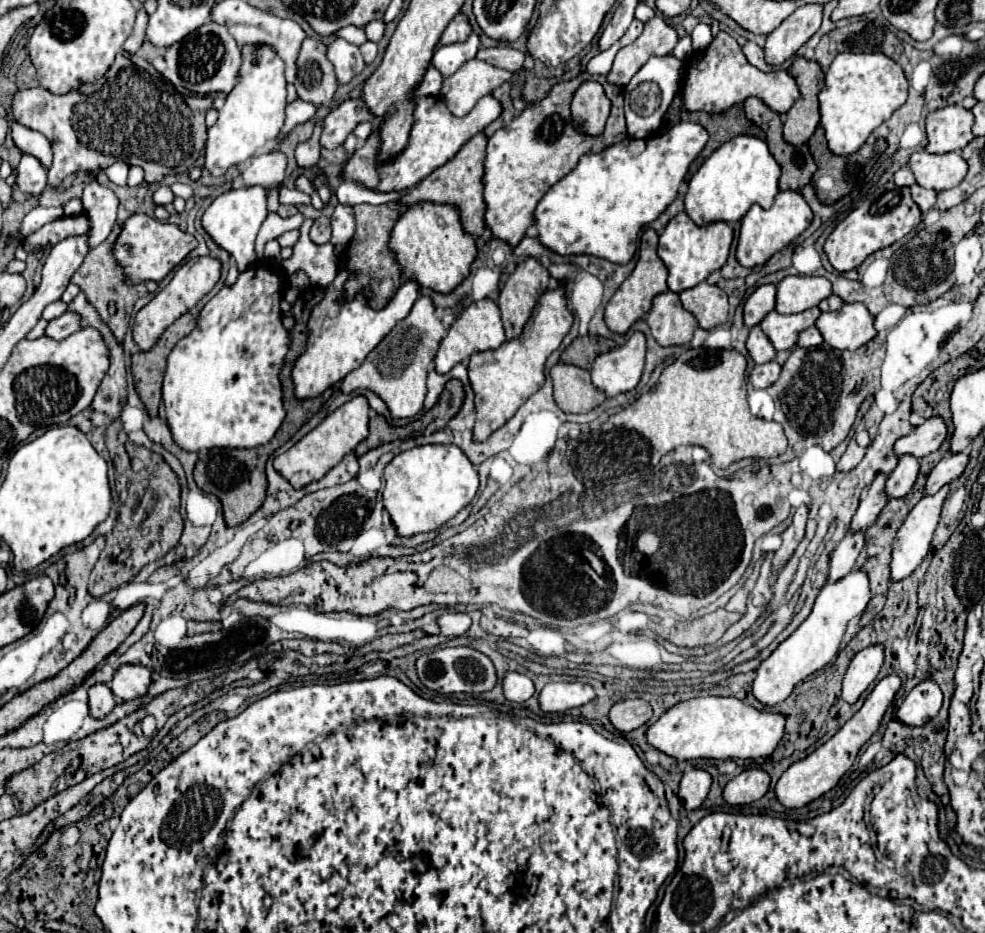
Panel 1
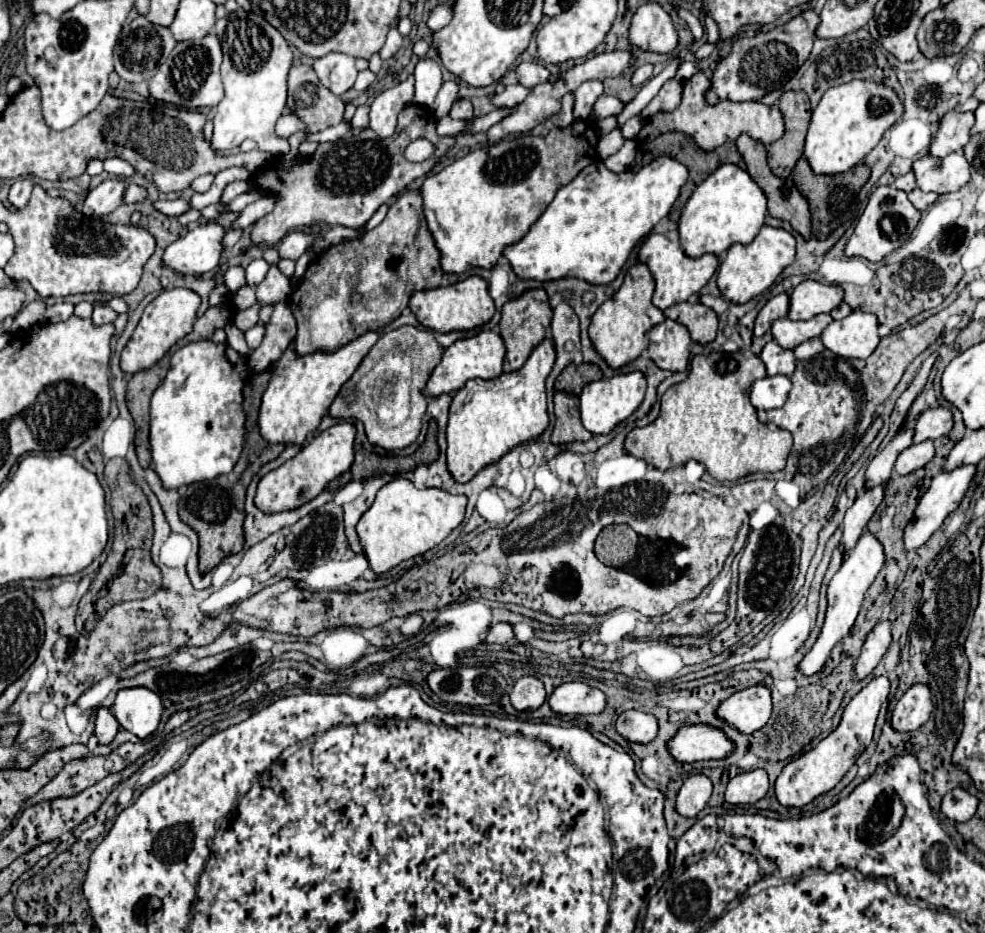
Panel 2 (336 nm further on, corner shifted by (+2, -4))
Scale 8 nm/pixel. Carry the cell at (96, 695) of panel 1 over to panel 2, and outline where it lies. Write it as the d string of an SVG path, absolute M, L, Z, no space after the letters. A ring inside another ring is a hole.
M100 707L100 709L96 711L96 729L94 729L94 735L98 737L98 741L108 745L108 743L114 739L114 735L118 733L118 729L120 729L120 723L118 723L118 719L110 713L110 709Z

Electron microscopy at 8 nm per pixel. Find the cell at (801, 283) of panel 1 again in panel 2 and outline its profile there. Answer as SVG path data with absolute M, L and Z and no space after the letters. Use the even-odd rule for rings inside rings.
M802 281L790 295L790 319L812 319L820 313L830 313L842 301L840 285L824 285L820 281Z

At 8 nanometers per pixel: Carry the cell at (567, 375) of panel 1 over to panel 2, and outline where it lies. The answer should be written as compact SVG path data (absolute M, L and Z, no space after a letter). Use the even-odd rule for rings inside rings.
M558 391L554 395L554 413L556 425L552 431L552 443L560 445L572 441L588 441L592 437L592 433L580 423L580 407L576 395Z

